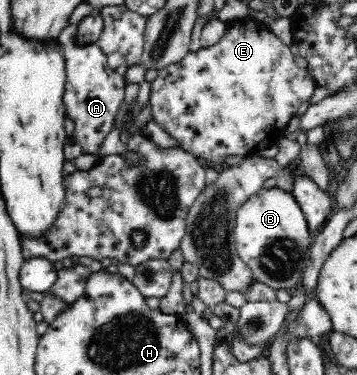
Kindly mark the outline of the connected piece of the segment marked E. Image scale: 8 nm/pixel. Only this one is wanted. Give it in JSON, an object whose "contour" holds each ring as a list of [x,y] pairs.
{"contour":[[[250,16],[229,20],[226,24],[228,26],[227,32],[215,46],[209,46],[209,48],[201,47],[197,52],[187,53],[185,58],[182,58],[179,63],[173,63],[165,68],[159,69],[154,81],[151,82],[149,101],[152,109],[152,120],[163,125],[173,137],[181,140],[179,147],[192,151],[197,158],[202,160],[206,167],[214,167],[215,169],[223,167],[225,165],[223,160],[229,156],[248,156],[266,151],[272,153],[276,149],[278,141],[285,136],[284,129],[285,126],[291,122],[291,118],[293,118],[292,114],[295,114],[295,112],[299,110],[301,104],[310,101],[312,98],[311,95],[316,88],[309,73],[305,71],[305,69],[300,68],[295,62],[295,56],[293,56],[289,47],[287,47],[276,34],[273,34],[269,28],[266,28]]]}

